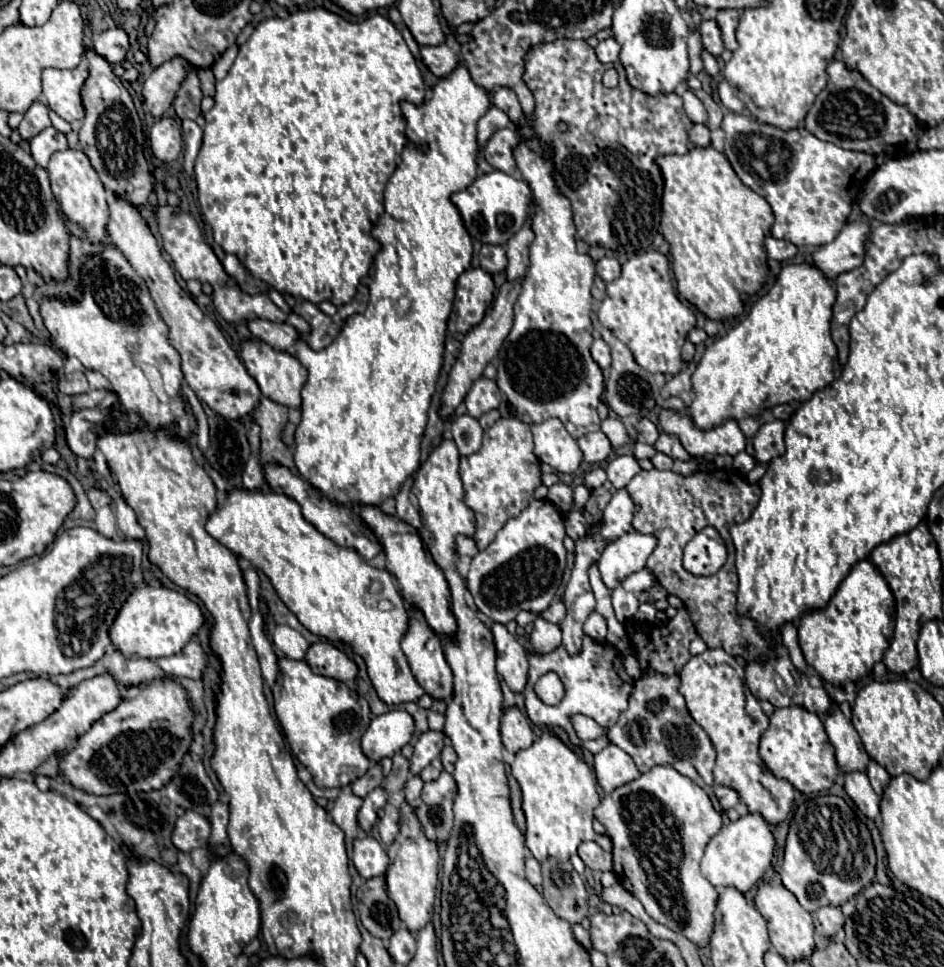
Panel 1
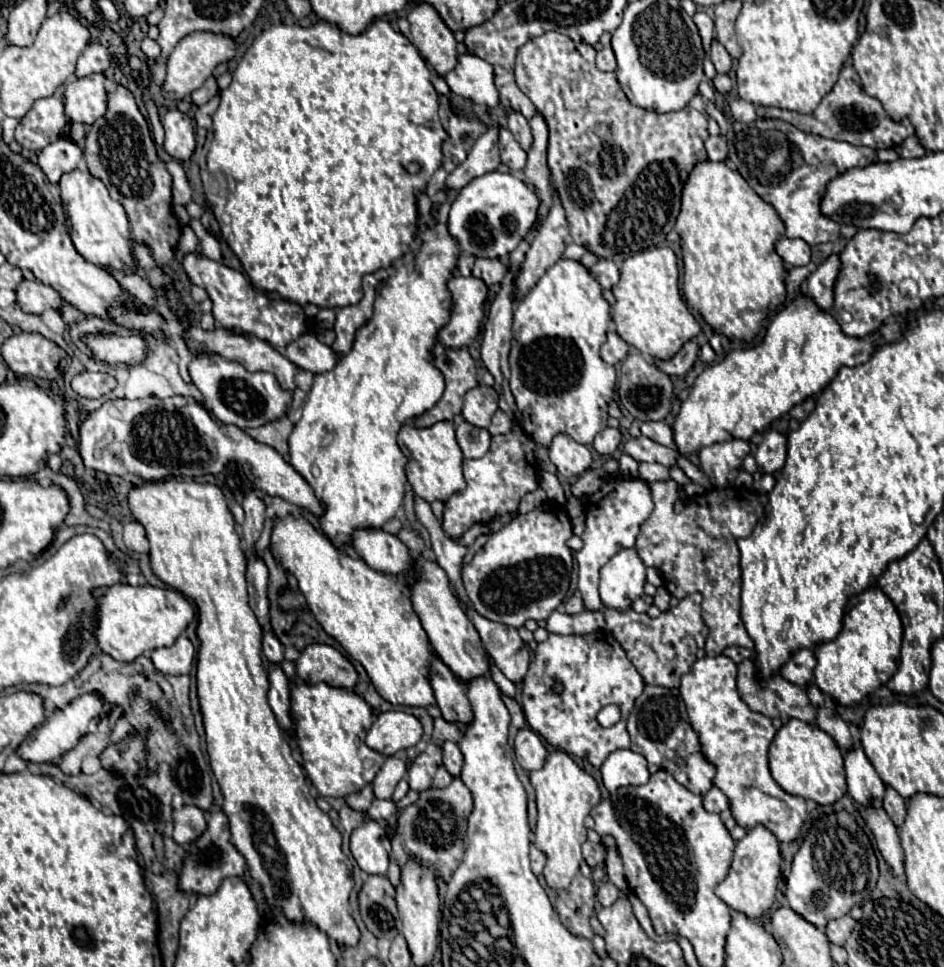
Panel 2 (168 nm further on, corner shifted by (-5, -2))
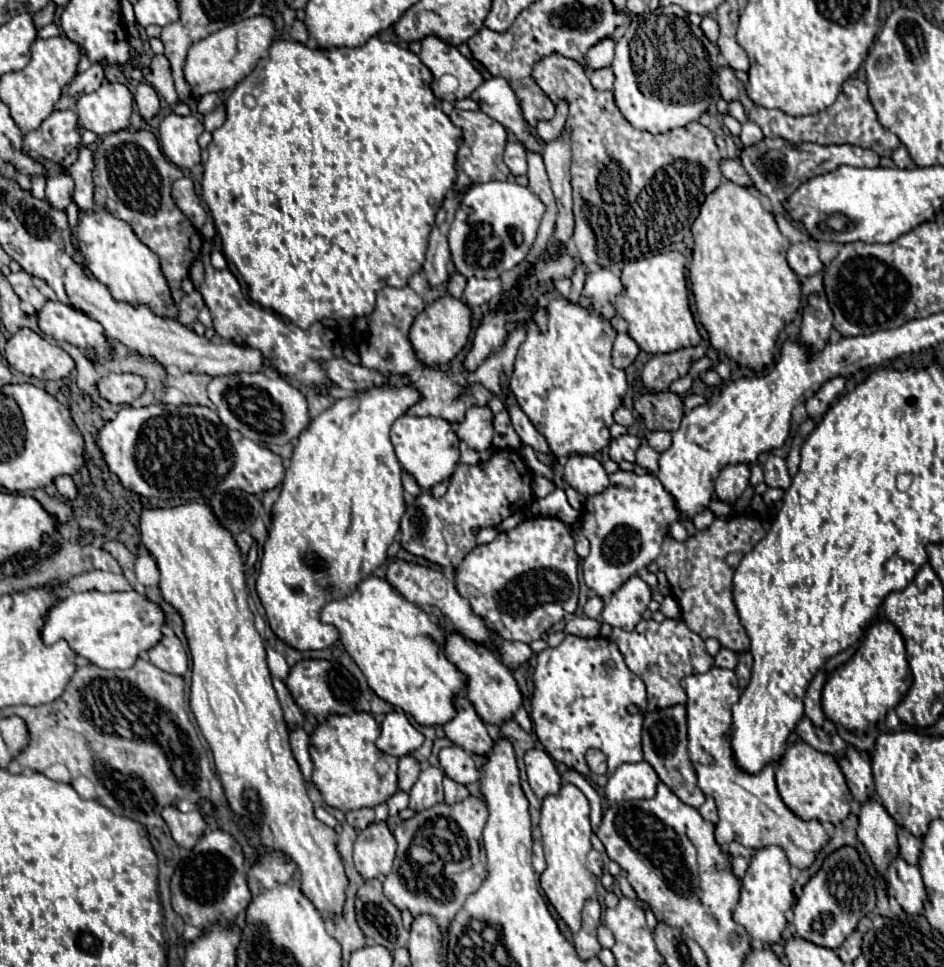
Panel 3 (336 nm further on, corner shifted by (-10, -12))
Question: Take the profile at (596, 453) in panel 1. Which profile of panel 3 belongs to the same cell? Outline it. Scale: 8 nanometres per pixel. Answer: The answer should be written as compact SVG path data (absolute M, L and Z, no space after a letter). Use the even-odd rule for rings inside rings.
M621 435L621 437L617 437L617 439L613 439L611 441L611 445L609 445L609 457L613 459L613 461L629 461L629 463L635 463L635 453L637 453L637 449L639 449L639 445L641 445L641 439L637 437L637 435Z

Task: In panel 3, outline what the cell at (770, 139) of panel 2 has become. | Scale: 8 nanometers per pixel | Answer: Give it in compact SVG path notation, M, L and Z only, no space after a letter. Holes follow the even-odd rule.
M763 139L761 143L753 147L741 149L739 161L743 163L745 171L751 175L755 189L765 195L775 211L783 217L787 217L787 211L783 207L783 199L795 191L795 187L815 175L821 175L823 171L833 171L839 165L853 165L853 167L879 167L879 155L871 149L855 147L855 145L815 145L815 143L801 143L801 145L791 145L783 139Z

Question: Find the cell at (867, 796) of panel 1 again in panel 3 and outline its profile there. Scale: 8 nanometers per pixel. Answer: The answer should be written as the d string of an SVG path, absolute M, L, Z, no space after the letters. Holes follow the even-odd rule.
M897 857L887 871L887 883L891 887L889 895L897 899L897 903L905 909L905 913L909 915L923 913L927 891L917 867L911 867L901 857Z

